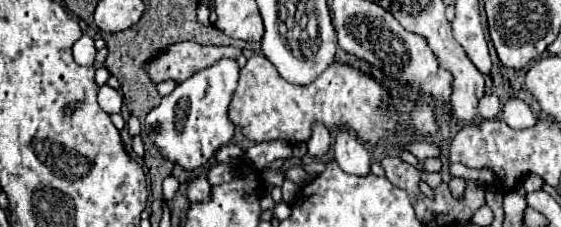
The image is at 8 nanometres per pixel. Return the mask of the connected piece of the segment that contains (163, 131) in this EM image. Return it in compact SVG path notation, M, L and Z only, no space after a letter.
M223 58L177 84L175 90L167 94L161 104L153 108L145 118L145 130L153 140L157 152L189 172L207 164L221 146L229 144L235 134L235 124L227 116L227 108L237 86L237 78L237 62Z

